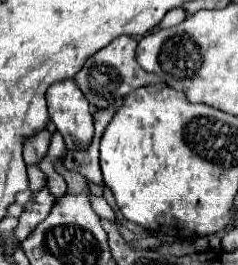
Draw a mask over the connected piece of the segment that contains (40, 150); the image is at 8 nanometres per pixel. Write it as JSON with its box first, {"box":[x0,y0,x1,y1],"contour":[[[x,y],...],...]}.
{"box":[24,131,50,165],"contour":[[[46,131],[46,137],[30,137],[24,145],[24,161],[28,165],[38,165],[46,155],[48,145],[50,145],[50,133],[48,131]]]}

